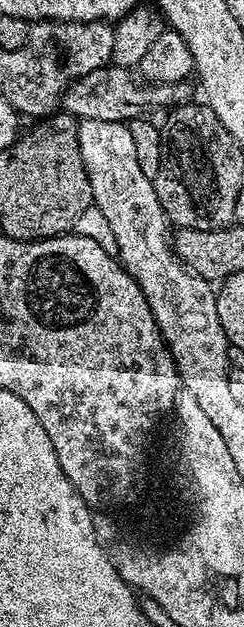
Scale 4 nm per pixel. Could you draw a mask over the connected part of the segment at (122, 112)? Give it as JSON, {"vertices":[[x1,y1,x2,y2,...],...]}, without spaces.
{"vertices":[[117,63,96,68,78,81,73,82,63,101,63,109,74,113,77,119,103,119,104,121,130,122,134,117,145,117,152,109,161,109,164,105,176,106,184,102,189,93,185,83,140,83,129,81,129,73,120,69]]}

